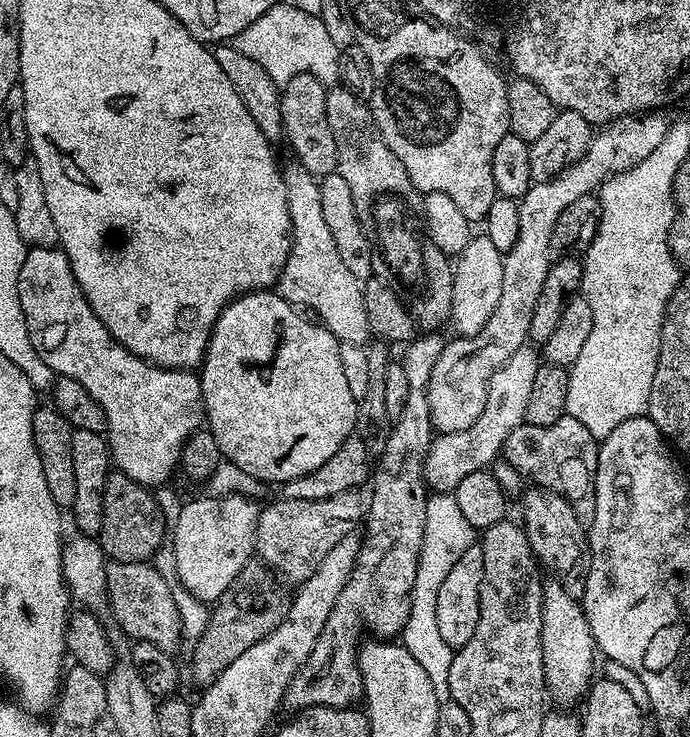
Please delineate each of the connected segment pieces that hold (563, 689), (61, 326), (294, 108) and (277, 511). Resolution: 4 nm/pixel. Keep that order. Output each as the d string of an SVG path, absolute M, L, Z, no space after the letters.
M553 581L548 583L542 592L538 625L543 650L544 683L549 697L560 703L557 705L570 706L568 704L574 701L577 703L591 685L596 647L581 603L566 592L561 581Z
M33 248L24 253L22 270L18 270L18 302L22 302L22 314L26 314L26 330L30 330L30 342L34 350L50 366L56 376L74 378L82 382L104 411L108 423L106 439L110 449L110 460L119 471L126 473L134 482L145 486L164 484L177 471L180 455L186 442L196 432L201 431L205 423L204 399L200 377L195 371L183 368L159 368L148 360L134 355L126 346L122 346L102 326L98 314L90 310L78 278L66 258L63 248Z
M312 72L290 78L280 88L283 139L296 151L295 163L317 178L336 171L338 150L334 146L334 134L330 134L330 122L326 122L326 84Z
M359 491L334 494L334 498L322 498L314 502L277 498L273 504L265 503L256 520L254 552L281 581L293 580L293 585L304 583L316 567L330 554L336 543L349 535L352 520L365 515L365 501L360 501Z

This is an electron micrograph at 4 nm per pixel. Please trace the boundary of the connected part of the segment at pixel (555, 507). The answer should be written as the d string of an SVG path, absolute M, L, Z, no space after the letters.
M532 486L523 493L524 520L522 527L528 539L528 546L533 557L536 556L557 577L565 578L571 572L576 572L585 567L588 556L588 537L585 525L578 522L571 504L559 496L557 492L551 492L549 488Z

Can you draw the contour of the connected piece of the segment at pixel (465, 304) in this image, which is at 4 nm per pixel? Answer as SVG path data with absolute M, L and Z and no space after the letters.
M486 234L473 235L467 246L458 253L452 268L452 315L451 327L456 327L457 337L473 336L486 326L490 314L494 314L494 306L498 306L498 298L502 295L502 270L504 256L490 242Z

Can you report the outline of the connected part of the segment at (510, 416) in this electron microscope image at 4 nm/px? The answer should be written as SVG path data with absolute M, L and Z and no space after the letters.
M523 346L514 350L514 354L492 372L486 390L486 404L475 422L466 430L446 432L433 439L424 456L424 479L433 493L451 493L466 474L485 471L501 455L510 430L524 423L526 401L530 398L534 374L538 374L541 363L541 353L535 347Z

